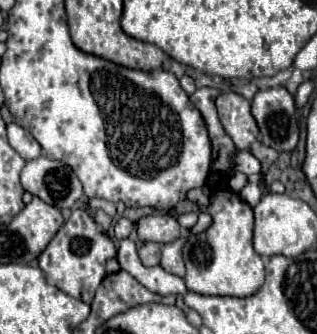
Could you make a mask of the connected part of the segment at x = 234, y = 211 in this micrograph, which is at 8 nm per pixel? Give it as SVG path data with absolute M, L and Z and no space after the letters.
M197 88L189 96L207 124L211 146L213 146L213 164L211 164L211 174L209 174L211 202L209 202L209 206L201 206L201 210L207 212L213 222L201 234L187 232L187 244L183 248L183 260L187 266L185 284L191 292L197 292L197 294L241 296L243 298L243 296L255 294L263 286L263 260L253 250L253 242L251 242L251 238L253 238L253 208L227 188L227 182L233 174L237 148L225 133L217 110L215 110L213 102L215 102L217 94L219 94L217 88Z

